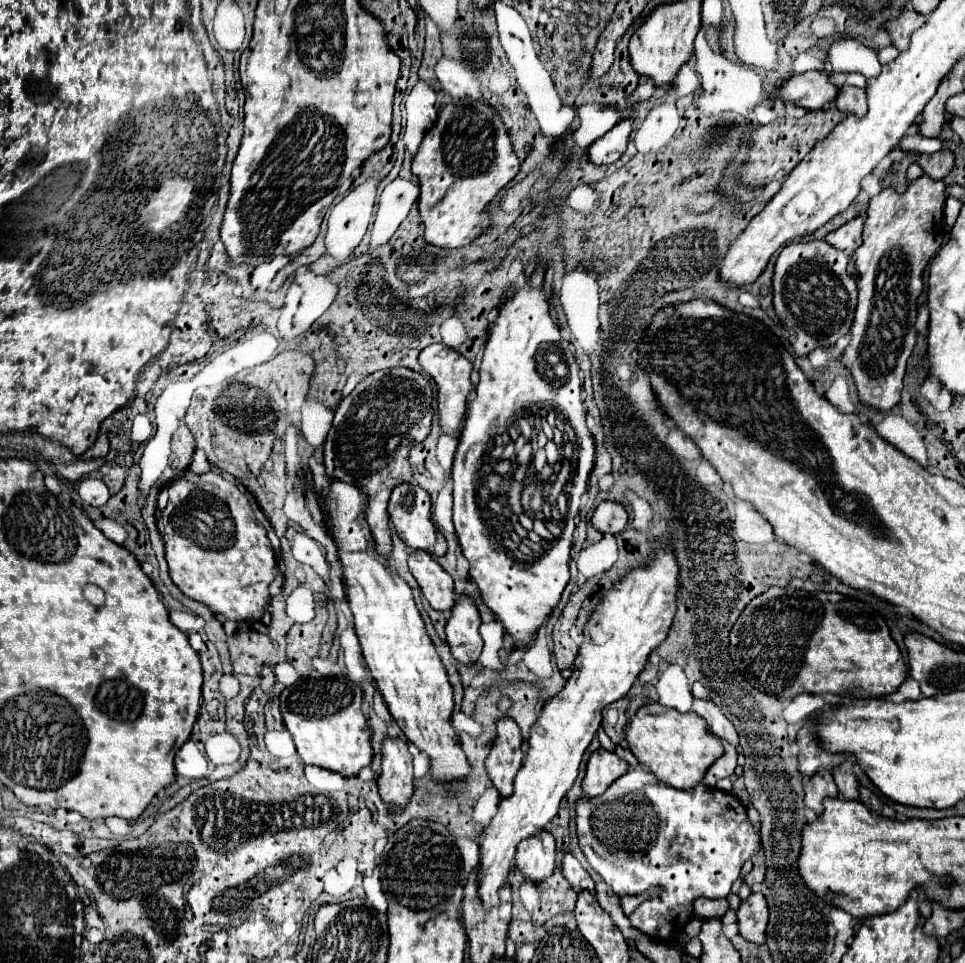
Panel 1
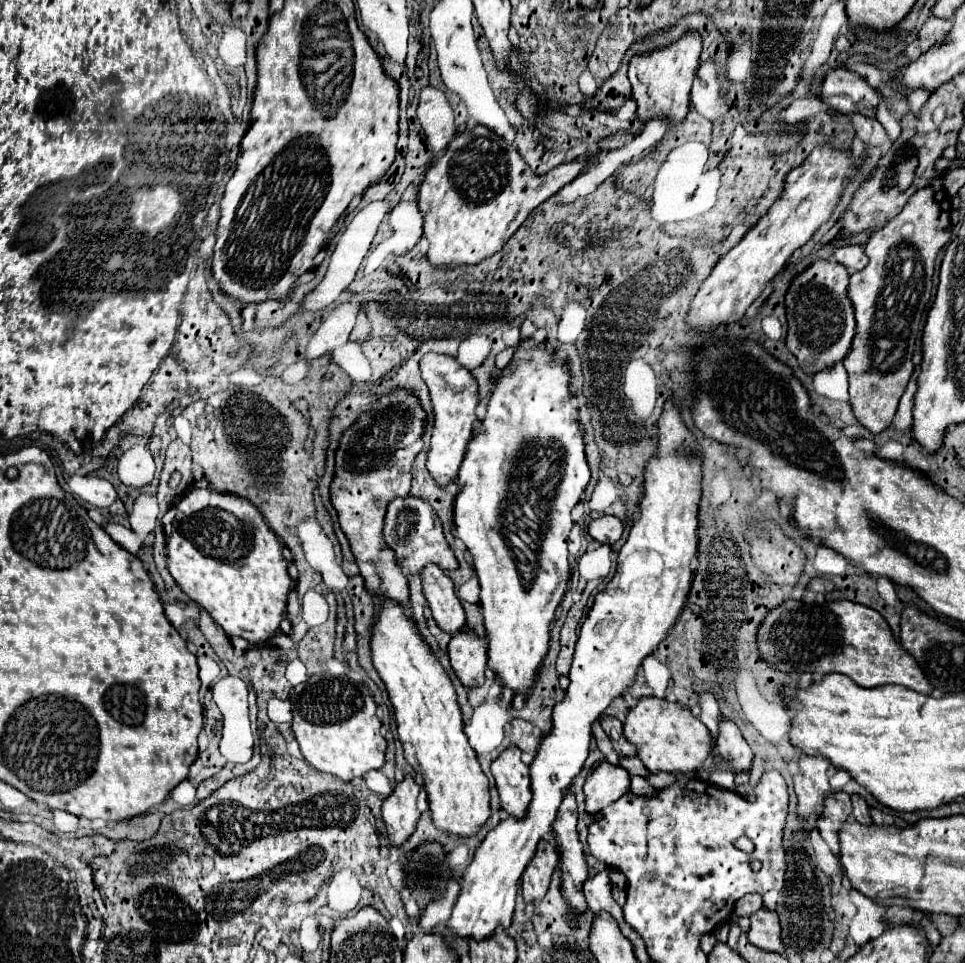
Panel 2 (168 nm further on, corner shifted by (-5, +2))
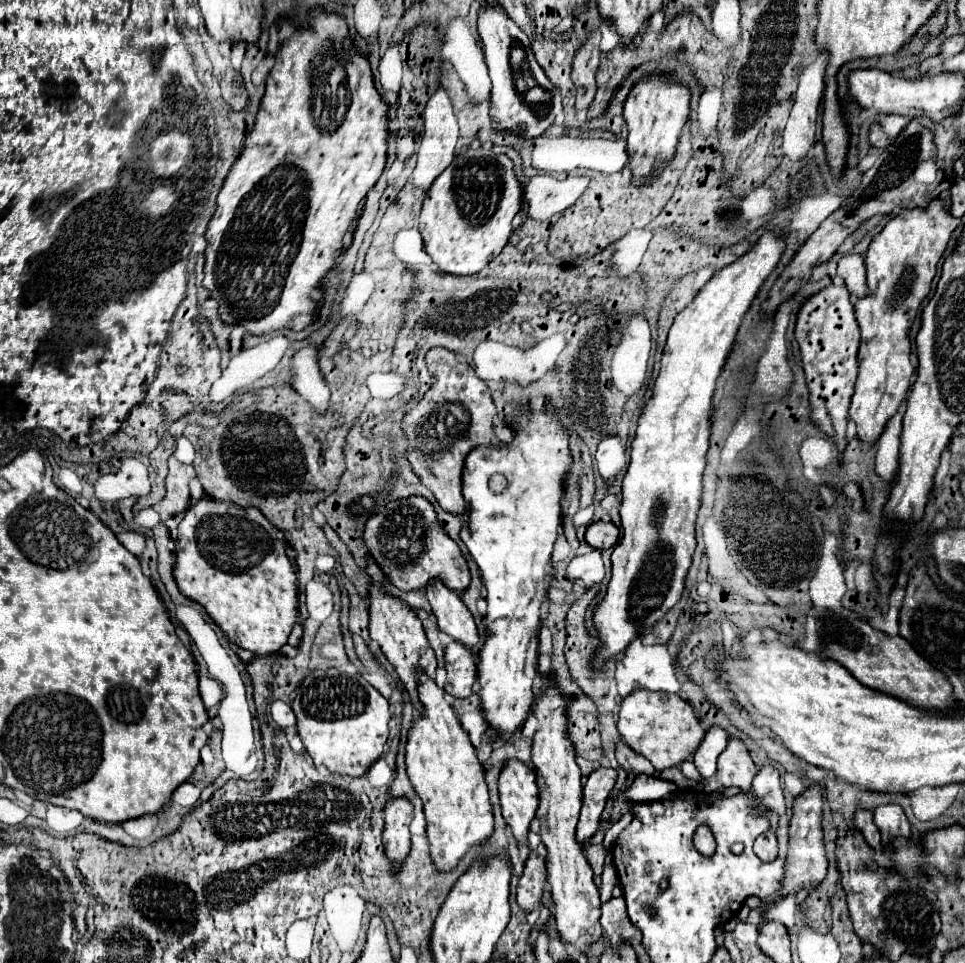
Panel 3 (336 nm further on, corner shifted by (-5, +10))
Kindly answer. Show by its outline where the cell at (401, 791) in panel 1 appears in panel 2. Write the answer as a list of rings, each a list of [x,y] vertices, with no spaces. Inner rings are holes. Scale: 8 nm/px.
[[[405,778],[403,782],[395,784],[393,794],[387,796],[381,806],[387,836],[393,846],[401,846],[415,830],[415,824],[419,820],[417,794],[419,794],[417,782],[413,778]]]

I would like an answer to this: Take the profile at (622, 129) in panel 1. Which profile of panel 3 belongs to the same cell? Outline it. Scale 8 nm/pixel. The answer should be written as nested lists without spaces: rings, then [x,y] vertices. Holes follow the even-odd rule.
[[[501,154],[499,160],[479,162],[467,156],[455,156],[425,192],[419,232],[425,250],[441,270],[449,274],[475,274],[505,248],[513,232],[513,220],[521,210],[523,186],[507,154]]]

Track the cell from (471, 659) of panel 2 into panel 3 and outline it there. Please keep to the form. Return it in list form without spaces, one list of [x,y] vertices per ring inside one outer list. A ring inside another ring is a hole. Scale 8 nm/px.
[[[453,640],[445,646],[445,668],[445,692],[457,698],[467,698],[477,680],[477,658],[473,656],[473,652],[465,644]]]

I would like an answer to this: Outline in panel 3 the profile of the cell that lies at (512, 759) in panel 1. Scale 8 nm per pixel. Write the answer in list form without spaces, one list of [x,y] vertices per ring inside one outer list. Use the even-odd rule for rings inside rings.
[[[515,758],[505,762],[505,770],[499,774],[499,796],[501,796],[501,810],[505,822],[513,828],[513,834],[519,844],[527,844],[527,832],[529,832],[529,822],[535,818],[537,812],[537,782],[535,782],[535,772],[525,766],[523,762],[517,762]]]

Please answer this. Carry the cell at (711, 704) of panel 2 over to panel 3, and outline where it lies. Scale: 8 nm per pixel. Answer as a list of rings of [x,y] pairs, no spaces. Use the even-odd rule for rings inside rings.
[[[711,726],[701,742],[701,746],[695,752],[695,766],[701,772],[703,778],[711,778],[717,774],[717,758],[727,746],[727,732],[719,726]]]

